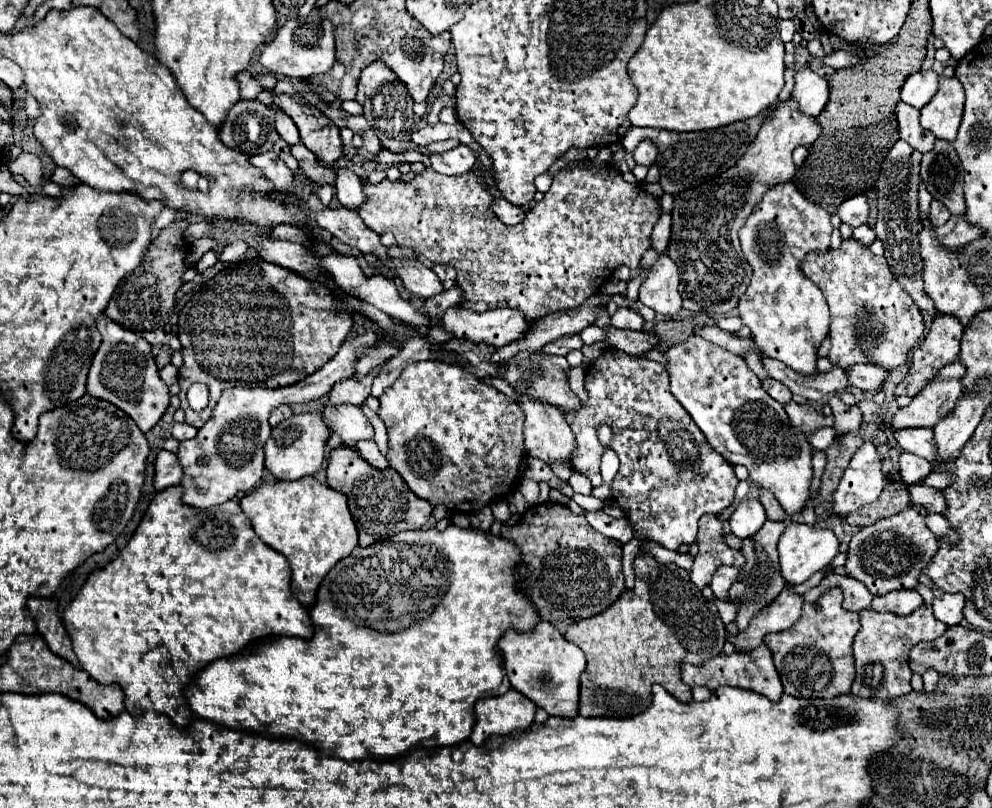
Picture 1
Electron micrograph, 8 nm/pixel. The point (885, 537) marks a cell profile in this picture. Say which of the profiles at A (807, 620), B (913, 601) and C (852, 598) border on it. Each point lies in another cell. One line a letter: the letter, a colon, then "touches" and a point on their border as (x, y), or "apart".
A: apart
B: touches (894, 591)
C: touches (862, 583)

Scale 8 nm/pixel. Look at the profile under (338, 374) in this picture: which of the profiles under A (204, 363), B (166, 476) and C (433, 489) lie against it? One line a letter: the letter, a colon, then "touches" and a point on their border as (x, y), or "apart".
A: touches (272, 388)
B: touches (179, 467)
C: apart

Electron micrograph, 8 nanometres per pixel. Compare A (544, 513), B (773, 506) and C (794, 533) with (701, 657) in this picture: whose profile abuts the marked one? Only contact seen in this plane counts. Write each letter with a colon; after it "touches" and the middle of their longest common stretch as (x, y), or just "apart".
A: touches (600, 612)
B: apart
C: apart

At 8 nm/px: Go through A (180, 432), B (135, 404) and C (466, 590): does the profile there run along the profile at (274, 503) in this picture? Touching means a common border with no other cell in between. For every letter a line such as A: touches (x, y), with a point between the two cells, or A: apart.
A: apart
B: apart
C: touches (327, 575)

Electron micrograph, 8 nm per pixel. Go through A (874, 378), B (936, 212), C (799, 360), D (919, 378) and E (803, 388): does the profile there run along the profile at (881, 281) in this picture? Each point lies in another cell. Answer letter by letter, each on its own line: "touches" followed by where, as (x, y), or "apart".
A: touches (868, 363)
B: apart
C: touches (817, 285)
D: touches (912, 351)
E: touches (839, 367)

